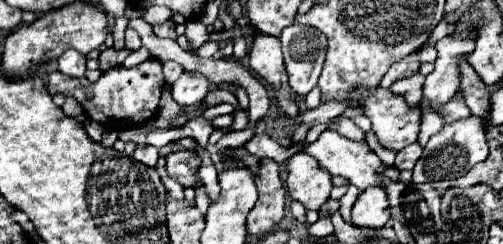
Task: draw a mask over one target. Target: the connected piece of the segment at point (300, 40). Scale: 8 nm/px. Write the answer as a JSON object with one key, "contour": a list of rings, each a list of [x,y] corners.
{"contour":[[[290,25],[280,35],[288,83],[298,95],[308,95],[318,83],[326,57],[326,37],[312,27]]]}

